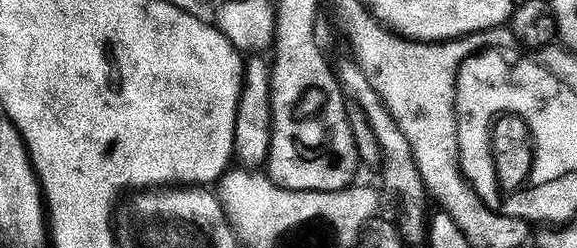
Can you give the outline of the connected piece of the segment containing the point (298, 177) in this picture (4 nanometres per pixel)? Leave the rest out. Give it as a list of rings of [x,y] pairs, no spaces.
[[[272,61],[270,102],[274,112],[274,130],[270,144],[268,175],[281,189],[288,191],[316,191],[338,193],[351,188],[358,169],[358,141],[350,126],[346,110],[348,98],[338,84],[338,76],[329,61]]]

